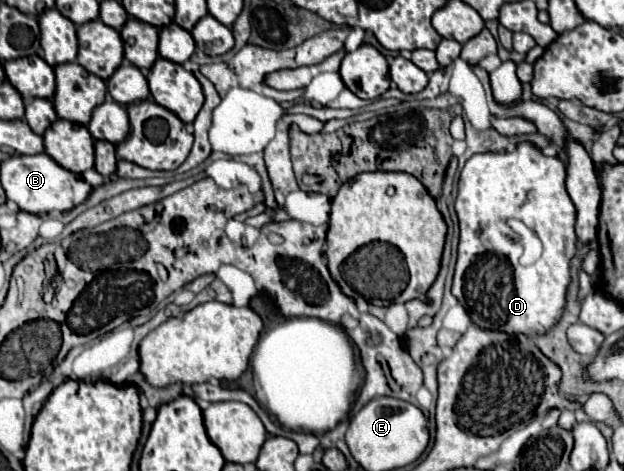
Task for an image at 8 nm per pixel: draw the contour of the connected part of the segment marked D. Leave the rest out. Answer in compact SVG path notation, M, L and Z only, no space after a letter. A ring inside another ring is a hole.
M528 141L518 143L512 151L476 153L466 161L460 173L456 199L456 213L460 219L460 245L452 293L464 307L468 307L468 313L476 325L482 325L484 329L502 329L506 333L536 335L550 329L562 315L566 303L566 287L570 283L570 259L576 253L576 209L564 181L566 163L560 157L546 157ZM510 217L524 221L542 239L544 251L540 259L528 267L518 263L520 247L510 245L510 241L504 237L504 233L508 231L506 219Z

